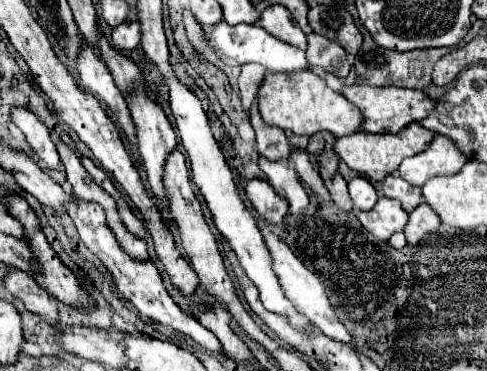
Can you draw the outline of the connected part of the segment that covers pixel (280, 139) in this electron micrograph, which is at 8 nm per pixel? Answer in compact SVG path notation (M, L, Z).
M254 99L252 109L250 109L250 121L252 127L256 131L256 145L260 155L264 155L270 161L278 161L278 159L288 159L290 155L290 143L284 135L282 129L274 129L272 125L266 125L258 113L258 103Z

